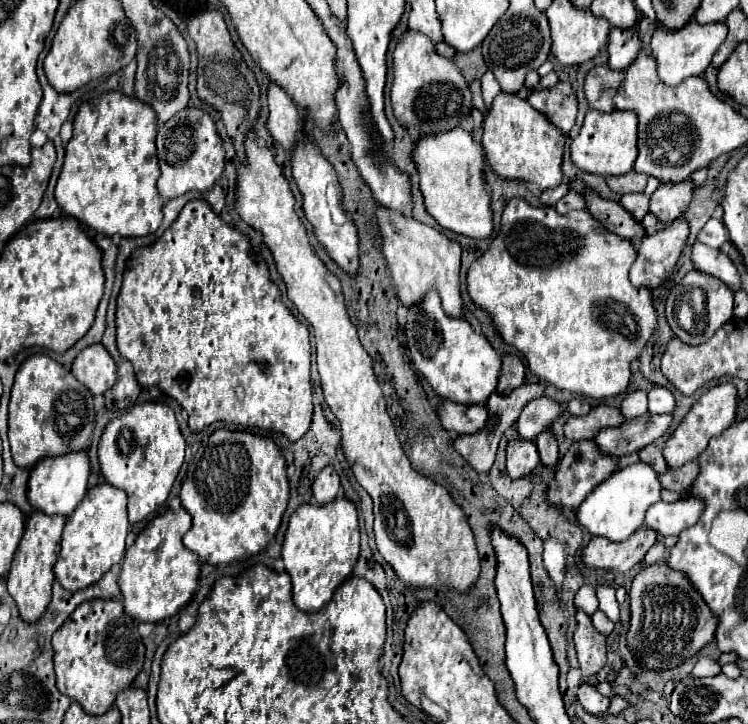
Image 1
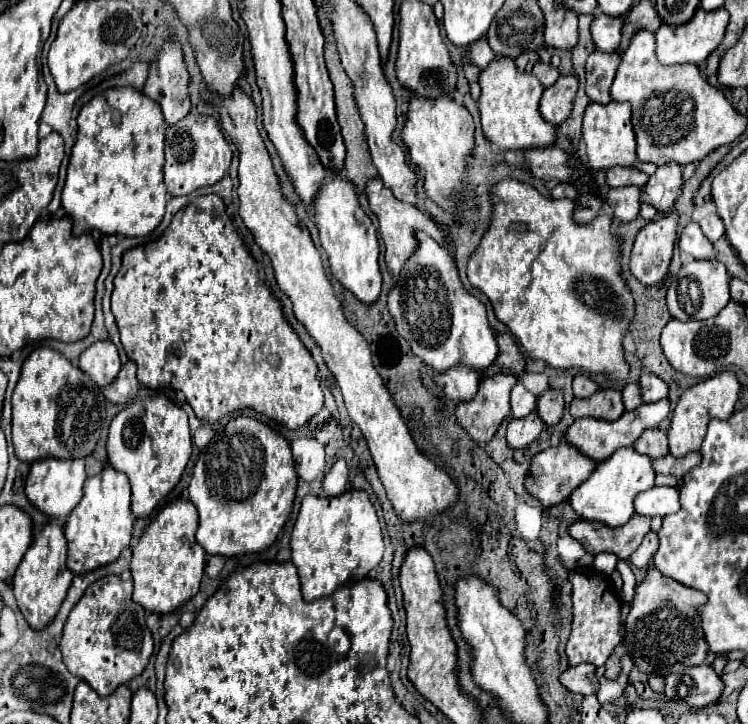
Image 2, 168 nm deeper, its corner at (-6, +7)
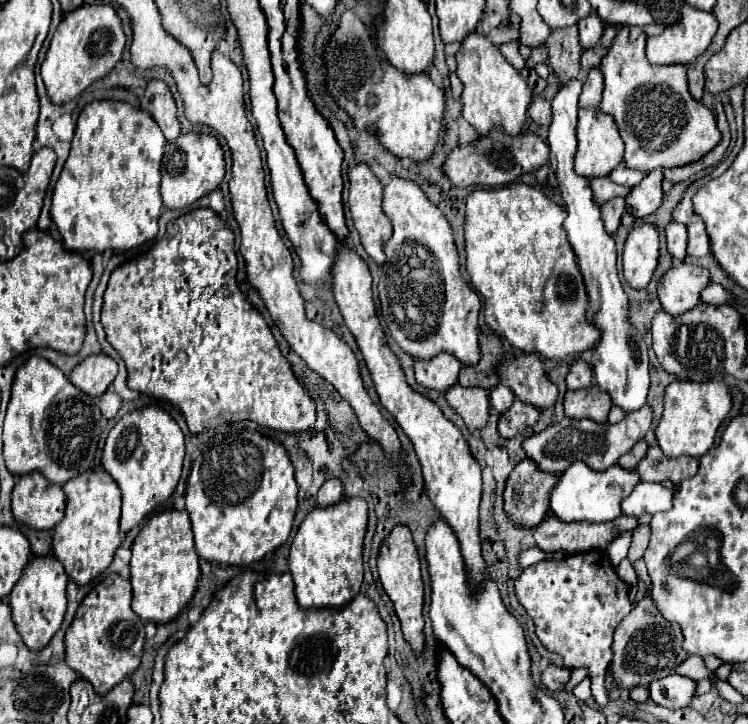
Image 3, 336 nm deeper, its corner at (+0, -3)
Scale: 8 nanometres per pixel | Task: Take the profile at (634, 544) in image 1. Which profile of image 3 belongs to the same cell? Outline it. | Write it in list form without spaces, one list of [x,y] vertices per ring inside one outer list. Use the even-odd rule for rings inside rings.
[[[546,515],[546,519],[536,527],[534,531],[534,539],[536,545],[544,551],[544,553],[554,553],[554,551],[564,551],[564,553],[584,553],[590,549],[606,549],[606,545],[618,535],[618,531],[634,531],[634,527],[638,525],[638,519],[632,515],[620,515],[620,519],[616,519],[616,523],[600,523],[600,525],[592,525],[592,523],[562,523],[558,521],[554,515]]]

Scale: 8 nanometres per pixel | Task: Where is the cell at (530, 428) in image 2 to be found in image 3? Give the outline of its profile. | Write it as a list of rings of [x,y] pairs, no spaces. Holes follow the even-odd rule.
[[[514,399],[510,411],[504,411],[498,419],[498,431],[502,437],[514,437],[518,431],[532,427],[540,417],[540,411],[520,399]]]

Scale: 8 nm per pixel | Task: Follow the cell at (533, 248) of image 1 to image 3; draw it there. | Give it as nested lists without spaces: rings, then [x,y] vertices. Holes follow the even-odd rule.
[[[512,183],[512,185],[504,185],[500,189],[476,189],[468,195],[466,201],[466,269],[470,275],[470,281],[474,285],[474,289],[478,293],[482,293],[484,297],[484,317],[488,327],[496,333],[496,335],[504,335],[508,339],[508,343],[524,353],[538,353],[542,359],[566,359],[566,357],[576,357],[582,351],[590,349],[596,345],[596,341],[600,339],[600,331],[590,325],[584,317],[586,307],[588,307],[588,295],[586,295],[586,287],[584,287],[584,279],[576,267],[576,255],[572,251],[572,247],[568,241],[568,237],[564,235],[564,223],[567,217],[567,211],[564,206],[554,203],[550,197],[544,195],[544,191],[530,187],[526,183]]]

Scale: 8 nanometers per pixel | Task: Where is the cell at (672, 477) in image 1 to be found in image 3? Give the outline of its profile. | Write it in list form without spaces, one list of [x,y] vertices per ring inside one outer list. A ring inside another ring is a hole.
[[[658,445],[648,447],[644,459],[636,465],[636,473],[642,481],[672,481],[678,485],[680,481],[694,477],[698,471],[698,459],[696,457],[676,457],[668,459]]]

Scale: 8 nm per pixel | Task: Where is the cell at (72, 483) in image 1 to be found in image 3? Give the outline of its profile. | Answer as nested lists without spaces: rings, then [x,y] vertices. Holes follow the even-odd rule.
[[[28,473],[20,477],[12,489],[12,515],[14,521],[38,529],[50,531],[64,517],[66,495],[60,485],[52,485],[40,473]]]

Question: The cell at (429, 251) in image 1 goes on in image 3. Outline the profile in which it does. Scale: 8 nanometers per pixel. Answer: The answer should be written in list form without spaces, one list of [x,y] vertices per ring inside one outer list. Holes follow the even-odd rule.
[[[354,163],[350,167],[350,211],[352,211],[352,219],[354,225],[360,233],[360,241],[362,247],[366,249],[366,253],[376,261],[376,263],[384,263],[384,243],[390,239],[392,235],[392,223],[390,219],[384,215],[382,209],[382,185],[376,179],[376,175],[372,173],[372,169],[366,163]]]

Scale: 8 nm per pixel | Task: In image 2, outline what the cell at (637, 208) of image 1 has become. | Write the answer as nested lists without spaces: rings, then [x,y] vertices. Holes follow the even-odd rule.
[[[634,185],[610,189],[606,195],[606,205],[620,221],[632,221],[640,213],[640,189]]]

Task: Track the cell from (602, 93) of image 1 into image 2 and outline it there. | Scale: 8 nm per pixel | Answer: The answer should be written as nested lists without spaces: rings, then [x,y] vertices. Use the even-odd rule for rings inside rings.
[[[594,51],[586,61],[586,95],[596,103],[610,103],[610,85],[614,81],[614,73],[618,71],[618,61],[622,57],[618,53],[602,53]]]

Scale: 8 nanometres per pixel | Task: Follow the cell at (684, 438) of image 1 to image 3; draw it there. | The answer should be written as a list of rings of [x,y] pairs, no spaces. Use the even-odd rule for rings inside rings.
[[[676,379],[666,387],[664,393],[664,411],[662,419],[656,427],[656,441],[664,455],[668,457],[702,457],[708,453],[708,449],[714,445],[716,431],[724,417],[728,415],[732,403],[730,403],[730,391],[724,381],[684,381]]]

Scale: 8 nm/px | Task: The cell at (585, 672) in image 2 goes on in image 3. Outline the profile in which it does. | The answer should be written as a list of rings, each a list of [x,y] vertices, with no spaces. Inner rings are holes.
[[[550,663],[542,675],[540,675],[540,681],[544,687],[548,687],[550,691],[558,691],[562,689],[562,685],[570,679],[570,669],[564,669],[564,667],[556,667],[554,663]]]

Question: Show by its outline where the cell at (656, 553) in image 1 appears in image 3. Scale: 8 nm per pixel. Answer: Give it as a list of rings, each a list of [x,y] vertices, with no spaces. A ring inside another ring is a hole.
[[[638,525],[634,529],[632,545],[630,545],[630,551],[628,551],[628,557],[630,557],[632,563],[644,555],[644,551],[648,547],[648,541],[650,541],[650,527],[648,525]]]

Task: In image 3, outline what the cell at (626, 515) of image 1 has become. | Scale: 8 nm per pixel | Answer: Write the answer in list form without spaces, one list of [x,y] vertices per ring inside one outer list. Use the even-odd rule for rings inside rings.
[[[572,463],[572,467],[566,467],[566,471],[558,475],[556,487],[550,493],[550,511],[564,523],[612,521],[622,513],[620,501],[634,489],[638,481],[640,477],[636,471],[622,469],[620,465],[612,465],[606,471],[592,471],[586,463]]]

